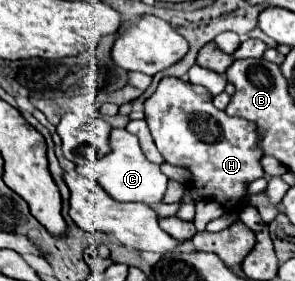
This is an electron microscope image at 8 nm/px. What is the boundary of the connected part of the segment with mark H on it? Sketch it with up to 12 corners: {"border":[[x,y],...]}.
{"border":[[164,77],[144,101],[162,157],[242,207],[264,175],[256,125]]}

